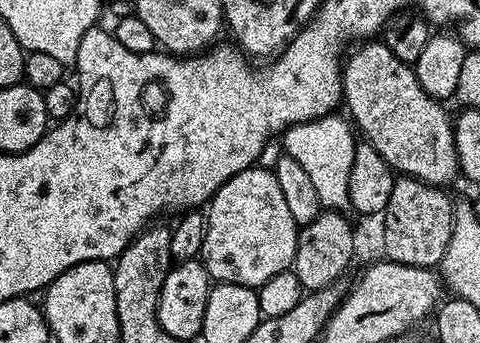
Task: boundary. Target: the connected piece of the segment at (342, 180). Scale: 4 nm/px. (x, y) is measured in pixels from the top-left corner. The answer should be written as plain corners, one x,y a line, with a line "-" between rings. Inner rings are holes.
334,114
318,120
308,120
302,124
292,124
283,133
283,139
285,139
283,152
284,155
295,158
299,166
303,166
303,170
309,175
310,181
315,185
315,190
319,194
322,209
345,214
351,208
348,198
348,182
359,140
355,135
354,125
344,115
342,116

